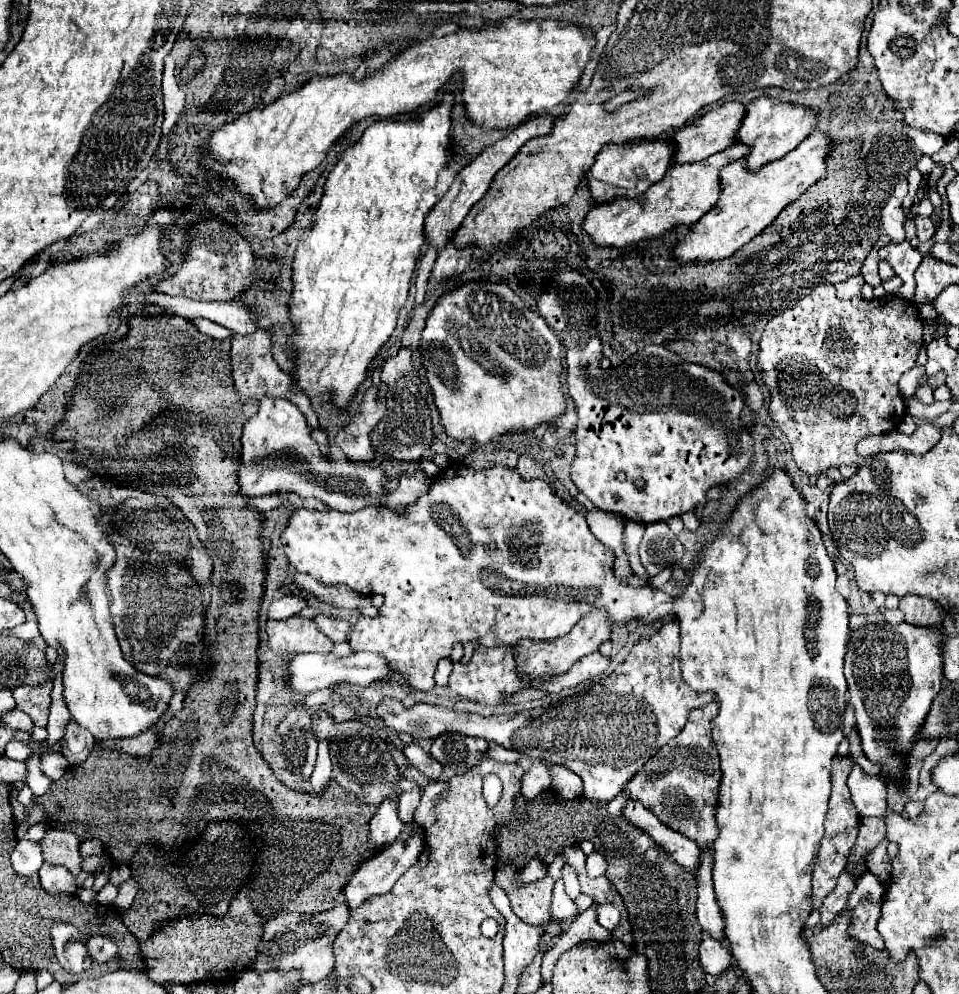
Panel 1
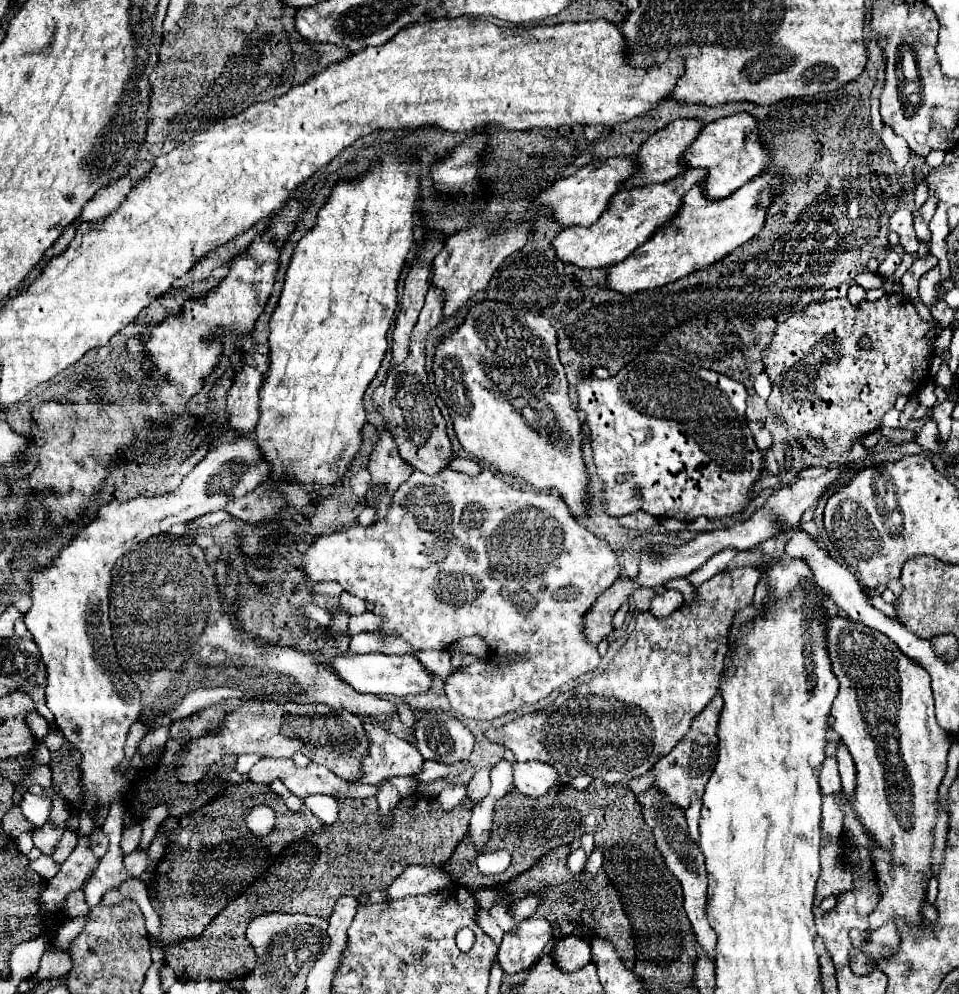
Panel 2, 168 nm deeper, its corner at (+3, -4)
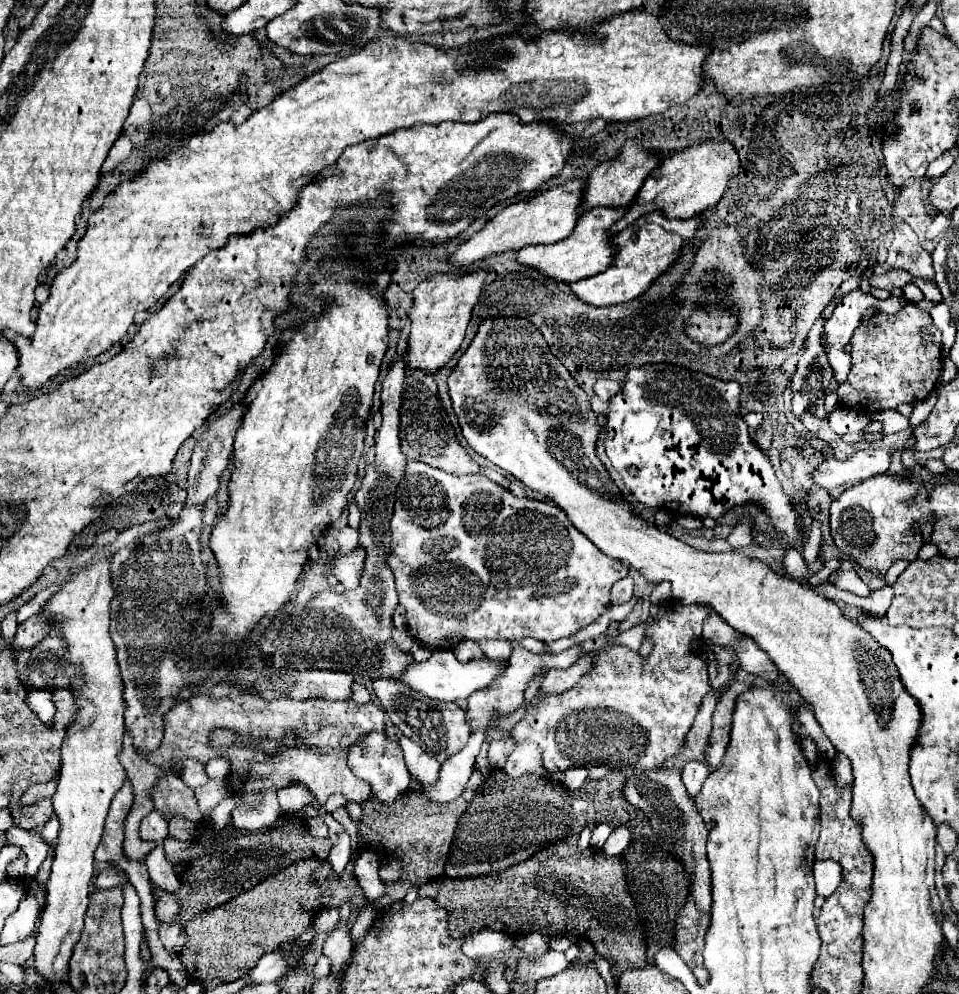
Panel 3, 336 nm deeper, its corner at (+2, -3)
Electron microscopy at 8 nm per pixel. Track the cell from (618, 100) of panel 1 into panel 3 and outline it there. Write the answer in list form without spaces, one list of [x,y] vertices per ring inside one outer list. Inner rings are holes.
[[[638,12],[638,14],[620,14],[620,16],[612,16],[606,18],[604,22],[598,22],[592,26],[590,32],[582,32],[582,30],[550,30],[550,32],[540,32],[538,36],[534,36],[534,40],[524,40],[520,34],[512,34],[502,38],[500,42],[486,42],[484,48],[478,48],[476,52],[466,50],[466,52],[454,52],[450,54],[446,48],[438,48],[432,44],[424,44],[424,42],[410,42],[406,38],[394,38],[394,36],[384,36],[380,40],[368,42],[362,50],[344,56],[328,66],[324,66],[322,70],[318,70],[316,74],[308,76],[306,80],[302,80],[300,84],[296,84],[294,88],[282,92],[274,102],[270,102],[268,106],[252,112],[246,122],[242,124],[234,124],[234,122],[220,122],[216,126],[216,134],[212,138],[190,138],[190,142],[186,146],[182,146],[178,152],[170,154],[164,160],[158,160],[154,164],[150,164],[146,170],[142,170],[140,174],[134,174],[126,180],[122,180],[114,192],[110,192],[104,200],[104,204],[90,216],[88,220],[88,230],[84,234],[84,238],[78,242],[78,252],[76,252],[76,260],[60,270],[56,274],[56,278],[52,280],[50,286],[50,294],[48,300],[44,304],[38,306],[38,316],[36,316],[36,332],[32,338],[24,338],[12,330],[4,330],[4,338],[8,342],[14,344],[16,352],[18,352],[18,368],[16,368],[16,376],[20,378],[22,386],[26,390],[30,388],[40,388],[48,378],[56,376],[60,370],[82,362],[86,358],[94,358],[102,352],[106,352],[114,342],[122,340],[128,334],[128,328],[134,322],[136,312],[144,312],[148,310],[158,298],[164,296],[164,292],[176,282],[180,280],[196,262],[200,262],[200,258],[204,258],[206,254],[220,250],[222,246],[226,246],[228,238],[234,234],[250,234],[256,228],[264,228],[264,226],[274,226],[282,214],[286,214],[298,200],[298,192],[304,184],[308,184],[320,170],[324,170],[326,166],[332,166],[336,162],[336,158],[344,152],[346,146],[370,140],[370,138],[378,138],[384,134],[390,134],[398,128],[412,128],[416,124],[442,124],[446,120],[450,122],[478,122],[482,118],[486,118],[492,112],[512,112],[520,118],[522,124],[532,124],[532,122],[556,122],[556,124],[578,124],[578,122],[590,122],[596,118],[602,118],[606,122],[634,122],[638,118],[646,118],[650,114],[662,114],[664,110],[668,110],[670,106],[676,104],[684,104],[692,94],[698,92],[702,78],[702,62],[708,54],[708,46],[690,46],[684,42],[674,42],[666,36],[666,32],[662,30],[660,22],[656,16]]]

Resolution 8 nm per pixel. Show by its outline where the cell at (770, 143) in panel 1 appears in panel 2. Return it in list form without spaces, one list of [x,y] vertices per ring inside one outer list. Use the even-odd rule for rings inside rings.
[[[731,115],[715,123],[707,123],[707,127],[703,127],[697,139],[687,147],[681,161],[687,169],[699,167],[707,171],[699,187],[709,201],[719,201],[729,197],[735,189],[739,189],[753,177],[757,177],[763,165],[767,165],[767,159],[767,149],[757,141],[755,119],[751,119],[751,115]]]

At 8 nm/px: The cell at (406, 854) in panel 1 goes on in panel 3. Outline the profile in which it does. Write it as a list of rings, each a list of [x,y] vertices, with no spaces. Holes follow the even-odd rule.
[[[344,904],[340,906],[338,926],[334,928],[334,932],[330,932],[330,936],[324,942],[322,952],[326,958],[330,958],[332,970],[336,970],[336,966],[344,966],[344,962],[348,962],[348,956],[352,956],[352,936],[348,934],[348,918],[350,908]]]

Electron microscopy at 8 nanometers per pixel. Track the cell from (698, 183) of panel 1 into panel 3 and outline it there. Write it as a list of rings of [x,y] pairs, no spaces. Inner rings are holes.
[[[600,206],[596,210],[588,210],[580,216],[574,232],[568,238],[564,238],[564,242],[556,242],[556,244],[548,244],[548,246],[524,246],[516,254],[516,260],[522,266],[542,270],[550,278],[556,278],[562,282],[578,282],[582,278],[600,274],[612,264],[612,258],[616,256],[616,246],[612,244],[610,226],[616,220],[620,220],[626,212],[628,212],[628,206],[624,206],[622,210],[606,208],[606,206]]]

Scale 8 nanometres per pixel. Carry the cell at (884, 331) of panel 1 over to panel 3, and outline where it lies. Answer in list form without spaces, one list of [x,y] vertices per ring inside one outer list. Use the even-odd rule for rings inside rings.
[[[906,304],[898,314],[872,314],[870,322],[862,322],[856,328],[850,344],[852,368],[846,381],[837,388],[838,402],[846,408],[856,408],[864,414],[894,410],[904,402],[924,400],[940,378],[942,362],[938,346],[942,352],[942,332],[934,326],[932,316],[914,304]],[[922,326],[932,330],[934,342],[924,344],[920,338]]]

